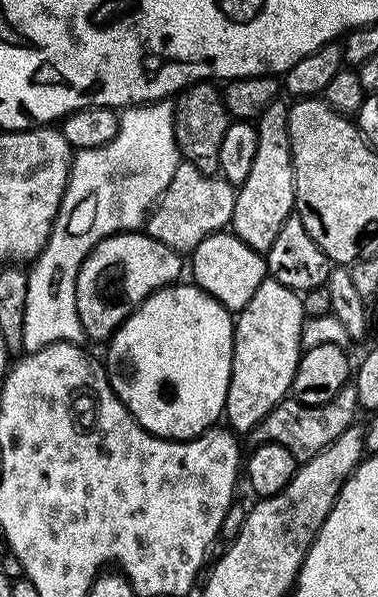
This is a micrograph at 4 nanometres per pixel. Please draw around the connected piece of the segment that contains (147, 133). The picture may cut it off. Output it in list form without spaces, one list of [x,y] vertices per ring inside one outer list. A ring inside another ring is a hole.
[[[148,103],[127,107],[118,114],[119,130],[111,142],[96,149],[81,149],[74,154],[71,174],[61,199],[61,207],[51,225],[51,234],[45,247],[34,258],[27,278],[29,279],[29,299],[25,303],[25,339],[23,347],[27,353],[36,353],[58,341],[79,343],[84,340],[81,319],[77,315],[77,275],[81,263],[106,237],[114,233],[135,231],[147,220],[159,196],[169,187],[173,171],[177,171],[179,148],[175,138],[175,110],[167,103]]]

